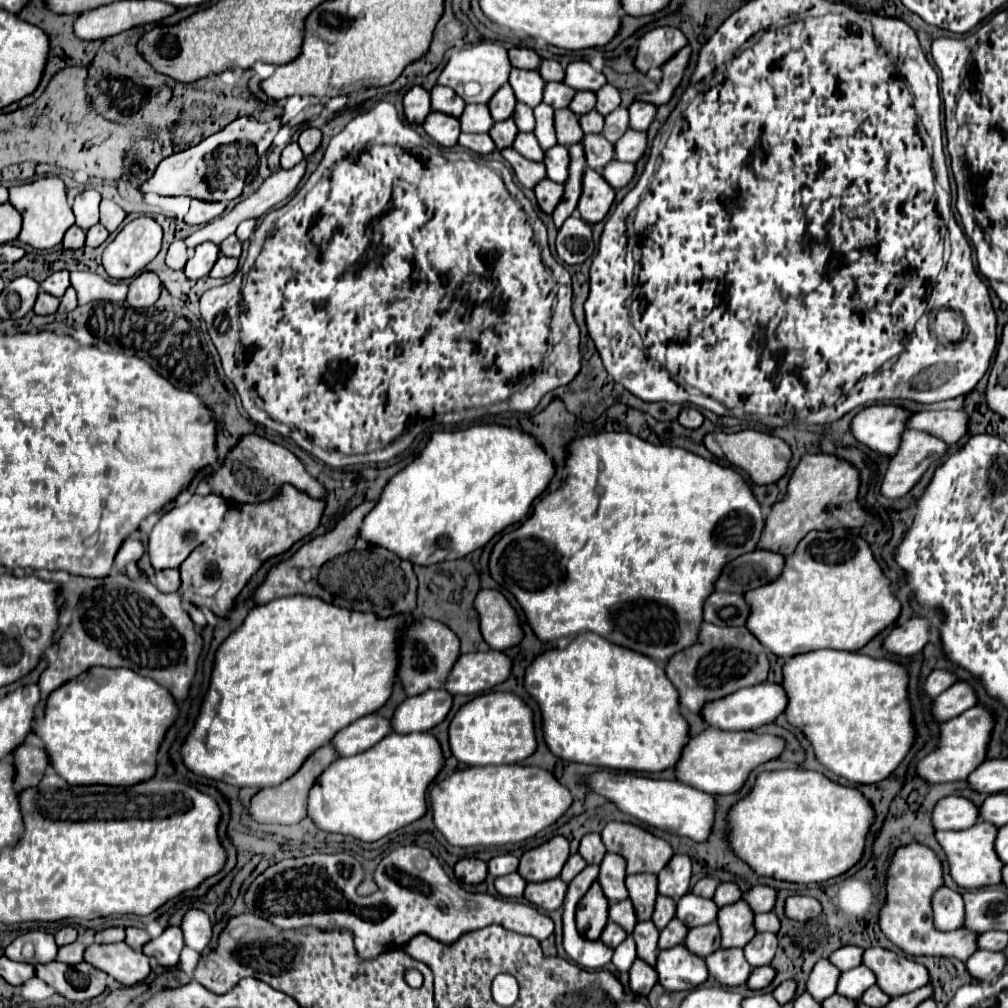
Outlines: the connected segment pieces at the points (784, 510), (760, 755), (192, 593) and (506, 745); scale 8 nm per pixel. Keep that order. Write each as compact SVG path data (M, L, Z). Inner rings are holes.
M804 455L798 463L790 485L788 495L782 503L776 503L768 513L764 537L760 541L760 549L776 551L790 557L798 543L814 529L814 531L830 531L838 527L860 529L872 523L870 513L856 501L860 489L860 473L846 459L838 459L836 455Z
M710 727L700 735L692 737L690 743L684 747L682 757L676 765L676 777L682 783L688 783L712 795L738 793L758 765L778 759L784 751L786 741L776 735L754 731L722 731Z
M282 489L282 495L276 501L268 501L268 505L236 505L230 503L228 517L224 519L224 529L214 533L200 549L194 549L188 561L180 565L182 575L182 599L184 603L196 607L208 607L218 617L228 617L236 597L246 587L250 577L260 569L264 561L270 557L286 553L294 543L310 535L322 519L326 503L320 499L312 499L298 489ZM208 583L218 583L218 591L212 597L202 597L200 589Z
M492 691L466 703L450 723L450 749L464 765L520 763L536 751L534 711L514 693Z

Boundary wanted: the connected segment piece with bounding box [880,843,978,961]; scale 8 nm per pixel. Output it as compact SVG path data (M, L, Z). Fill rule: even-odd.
M920 843L900 847L892 857L888 871L888 901L880 913L880 929L892 943L896 943L910 955L938 955L966 961L970 955L978 951L976 947L978 933L968 929L942 933L934 927L932 895L942 885L944 885L942 861L930 847Z

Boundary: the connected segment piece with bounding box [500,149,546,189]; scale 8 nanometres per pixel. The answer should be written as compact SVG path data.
M504 149L500 151L506 161L512 165L518 181L528 187L528 189L534 189L542 179L546 179L546 167L544 163L536 163L536 161L530 161L526 157L522 157L518 151L514 149Z

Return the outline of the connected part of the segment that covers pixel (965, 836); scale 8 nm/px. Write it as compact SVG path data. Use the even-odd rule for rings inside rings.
M976 823L970 829L964 831L938 831L936 839L942 845L948 863L950 863L950 873L954 881L964 887L964 889L980 889L988 885L1000 885L1002 883L1002 867L1004 863L996 855L994 841L996 841L998 827L994 823Z

